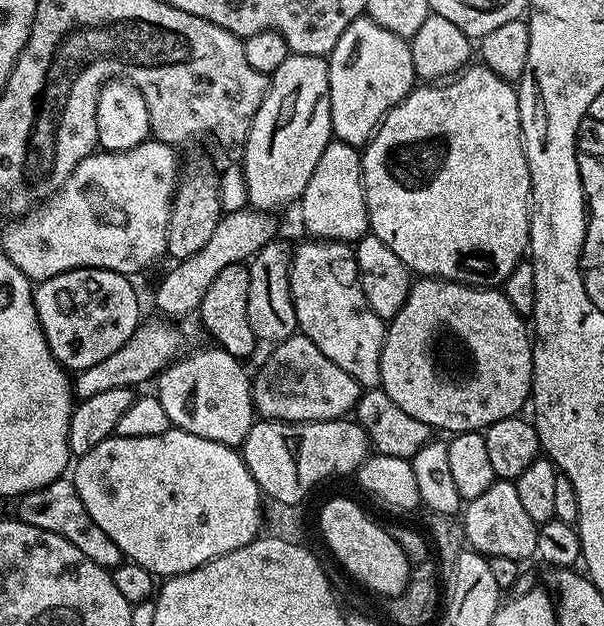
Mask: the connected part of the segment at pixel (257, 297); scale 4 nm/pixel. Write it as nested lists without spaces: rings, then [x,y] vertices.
[[[275,237],[257,251],[248,266],[248,325],[252,325],[255,340],[269,345],[283,343],[298,331],[298,318],[290,292],[291,244],[281,243]]]

